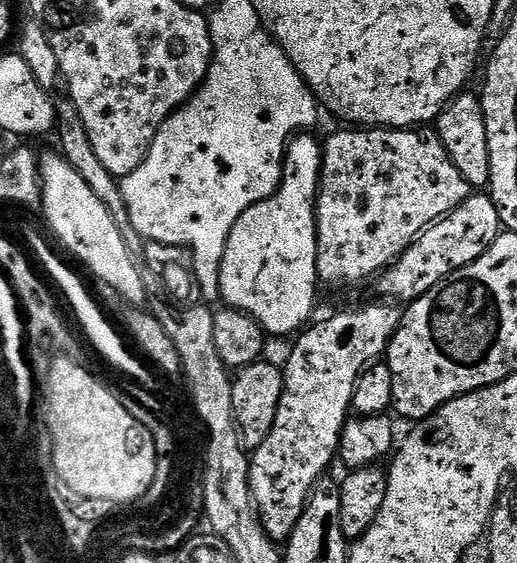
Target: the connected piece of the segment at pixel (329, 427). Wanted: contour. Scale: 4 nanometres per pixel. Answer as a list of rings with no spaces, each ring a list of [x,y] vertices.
[[[377,302],[381,303],[369,303],[354,311],[341,311],[322,323],[314,322],[296,336],[297,344],[289,360],[283,363],[285,388],[275,413],[275,425],[265,440],[252,448],[249,461],[249,492],[253,495],[253,505],[257,508],[261,528],[274,541],[288,540],[289,534],[295,529],[309,499],[309,492],[317,480],[326,474],[325,466],[338,454],[341,433],[351,415],[357,378],[368,364],[378,362],[388,352],[389,342],[401,324],[403,311],[396,302]]]

